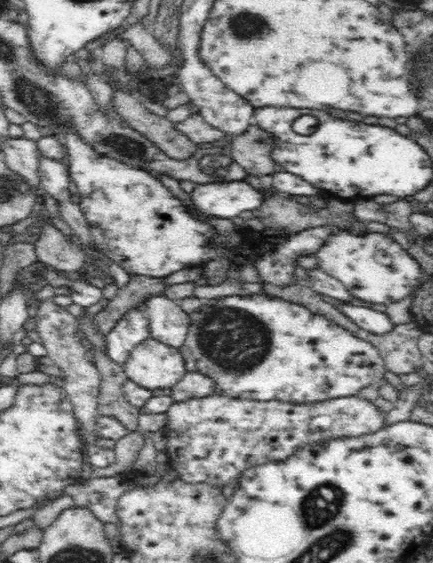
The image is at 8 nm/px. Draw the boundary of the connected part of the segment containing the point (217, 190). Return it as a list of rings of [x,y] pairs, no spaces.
[[[227,181],[197,185],[191,193],[191,201],[199,213],[231,221],[245,211],[257,213],[263,209],[267,195],[247,181]]]

